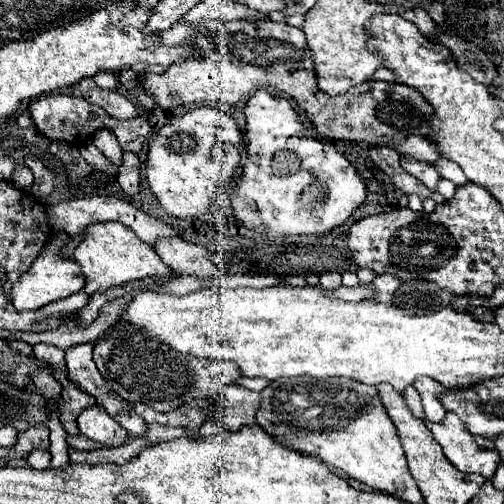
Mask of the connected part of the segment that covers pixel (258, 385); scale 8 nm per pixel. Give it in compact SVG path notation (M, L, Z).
M242 377L240 381L238 381L238 385L244 385L246 389L250 389L250 391L262 391L262 389L266 389L268 385L270 385L272 381L264 381L264 379L260 379L260 377L256 377L256 379L248 379L248 377Z

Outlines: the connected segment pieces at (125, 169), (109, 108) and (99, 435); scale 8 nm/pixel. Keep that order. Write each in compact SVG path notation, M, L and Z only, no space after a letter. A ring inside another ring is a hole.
M124 151L124 159L122 159L122 165L118 169L116 181L126 195L130 195L130 197L138 195L138 189L140 189L140 161L138 161L136 153L126 153Z
M84 79L80 83L76 83L78 89L80 89L80 95L88 101L88 103L94 103L94 105L100 105L102 109L106 109L106 113L110 117L116 117L116 119L130 119L130 117L136 117L136 109L134 105L124 99L122 95L114 93L114 91L108 91L108 89L100 89L96 87L96 83L92 79Z
M100 405L88 407L78 417L80 433L92 441L98 441L104 447L120 447L126 443L130 433L114 421Z

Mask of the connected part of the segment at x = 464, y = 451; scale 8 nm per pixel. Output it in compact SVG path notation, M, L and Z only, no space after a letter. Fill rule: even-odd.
M446 413L446 419L442 423L426 421L426 425L428 429L432 429L434 439L442 445L444 455L458 471L480 473L486 479L496 473L500 465L496 449L482 451L454 413Z

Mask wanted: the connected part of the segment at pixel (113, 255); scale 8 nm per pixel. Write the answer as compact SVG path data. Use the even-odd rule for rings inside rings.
M96 223L86 231L86 239L74 249L74 261L82 267L86 285L84 293L106 291L110 287L120 287L130 281L146 279L146 277L170 277L172 269L162 263L156 251L140 241L128 227L120 223Z

